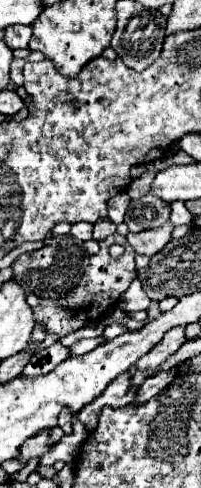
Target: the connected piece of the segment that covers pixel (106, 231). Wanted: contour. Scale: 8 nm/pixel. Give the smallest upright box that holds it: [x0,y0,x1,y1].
[94,219,116,241]

